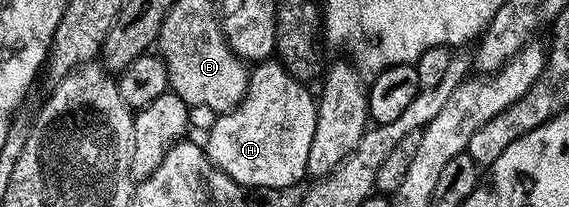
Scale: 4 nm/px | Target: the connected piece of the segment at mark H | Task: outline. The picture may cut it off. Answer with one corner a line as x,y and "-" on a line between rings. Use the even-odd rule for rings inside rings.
271,58
253,65
244,98
231,110
223,112
205,133
206,156
224,174
228,174
243,189
290,188
307,179
308,149
312,147
312,134
316,134
318,106
315,97
303,81
297,80
283,64

